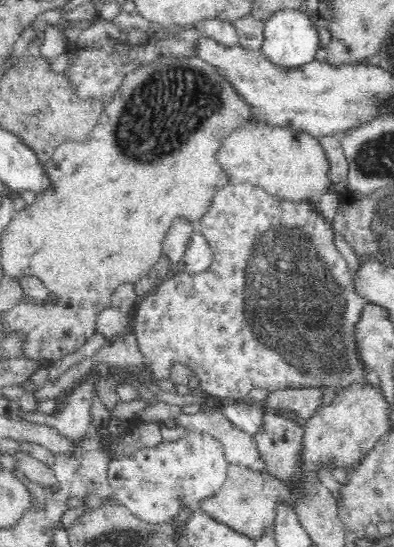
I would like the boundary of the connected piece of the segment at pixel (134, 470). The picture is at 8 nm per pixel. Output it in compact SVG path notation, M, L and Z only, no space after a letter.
M107 425L97 428L95 430L95 433L97 438L96 448L99 448L99 450L101 450L101 452L103 452L103 454L105 454L107 458L110 458L110 462L108 463L107 487L110 489L110 492L113 494L113 496L117 498L117 501L121 502L121 504L125 506L125 508L127 508L133 514L137 515L139 519L147 523L163 523L166 522L166 520L171 519L172 516L178 516L179 512L183 508L199 508L199 504L201 503L202 499L208 498L210 495L216 494L221 489L221 486L226 482L226 475L228 472L229 464L225 459L224 446L222 445L222 442L219 439L216 439L213 435L209 435L208 433L205 434L199 433L198 431L189 431L187 435L181 437L179 440L176 440L175 442L166 443L165 441L163 441L162 443L154 445L152 447L141 448L136 452L133 452L133 454L123 454L121 456L115 454L115 445L117 444L118 437L113 437L111 435L111 432L107 430Z

